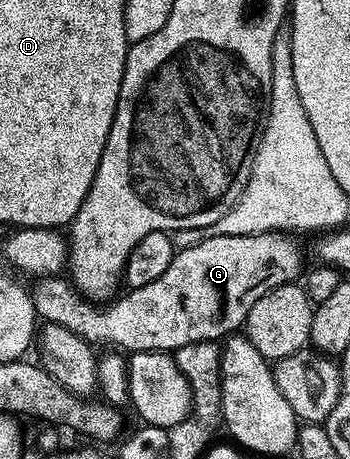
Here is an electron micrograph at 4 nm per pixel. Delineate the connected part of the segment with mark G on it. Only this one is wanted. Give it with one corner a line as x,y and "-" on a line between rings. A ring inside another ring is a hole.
275,232
252,236
212,236
208,240
200,240
200,244
192,244
177,251
172,264
168,264
168,268
164,268
156,280
127,289
123,298
115,297
109,304
95,304
83,298
69,277
42,276
32,286
34,312
42,322
60,324
76,332
76,336
86,342
99,347
115,346
118,352
173,352
184,348
184,344
222,340
245,327
248,312
252,312
252,304
256,304
264,292
294,282
297,274
299,277
303,273
302,250
290,238
293,237
289,233

